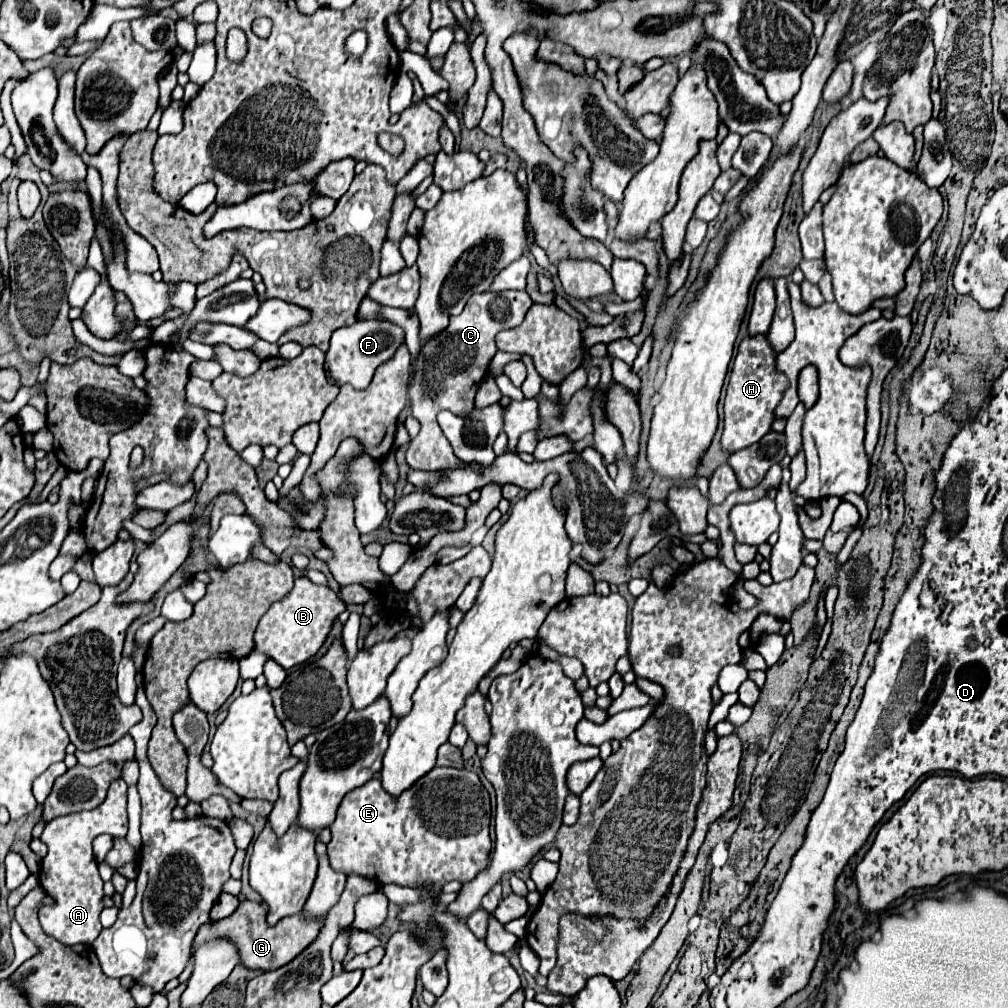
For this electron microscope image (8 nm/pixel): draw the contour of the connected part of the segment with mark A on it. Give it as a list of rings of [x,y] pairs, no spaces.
[[[123,779],[111,785],[107,799],[99,807],[53,819],[45,825],[41,833],[41,841],[49,847],[49,853],[41,863],[41,887],[55,901],[55,905],[41,907],[39,921],[43,931],[47,931],[51,937],[69,947],[79,943],[91,945],[103,929],[99,923],[99,913],[105,907],[105,893],[91,843],[97,835],[104,833],[114,837],[127,835],[127,785]]]

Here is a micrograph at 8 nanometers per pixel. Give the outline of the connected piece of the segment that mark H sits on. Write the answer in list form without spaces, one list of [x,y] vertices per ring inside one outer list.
[[[765,335],[745,337],[739,345],[739,353],[733,361],[731,379],[725,397],[725,431],[723,449],[733,453],[757,443],[765,433],[769,433],[773,423],[773,411],[779,405],[783,391],[787,389],[787,377],[775,369],[775,353],[767,343]]]

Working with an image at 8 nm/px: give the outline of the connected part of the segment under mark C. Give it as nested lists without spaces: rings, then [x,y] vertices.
[[[527,291],[477,293],[467,301],[461,315],[449,319],[449,327],[441,335],[421,347],[421,353],[415,361],[415,375],[409,385],[411,413],[421,425],[419,435],[409,441],[405,453],[407,465],[411,469],[439,471],[443,467],[455,467],[455,463],[461,463],[459,459],[455,459],[451,445],[447,445],[447,439],[437,425],[437,413],[449,409],[451,413],[465,415],[465,411],[471,411],[475,407],[475,391],[479,389],[479,383],[487,375],[487,367],[497,353],[495,335],[503,329],[517,327],[525,319],[525,313],[531,305],[533,301]]]

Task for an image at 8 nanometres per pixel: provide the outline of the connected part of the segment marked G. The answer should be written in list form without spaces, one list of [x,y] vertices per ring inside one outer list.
[[[241,901],[237,911],[233,911],[229,917],[221,919],[215,925],[203,925],[195,937],[195,945],[201,945],[205,941],[211,941],[215,937],[227,937],[239,947],[241,963],[249,969],[261,969],[271,971],[287,965],[293,961],[303,949],[307,949],[319,935],[323,927],[323,919],[311,919],[307,915],[291,915],[281,919],[275,927],[267,925],[267,903],[253,903],[253,901]]]

